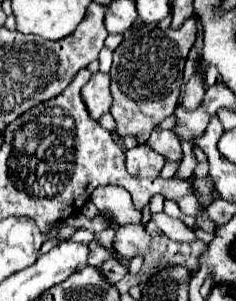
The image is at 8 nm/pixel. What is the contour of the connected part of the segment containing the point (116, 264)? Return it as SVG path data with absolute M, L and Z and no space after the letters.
M109 259L101 267L101 271L103 271L103 275L107 277L109 283L117 283L117 281L121 281L129 273L129 265L123 263L123 261L117 261L117 259Z

